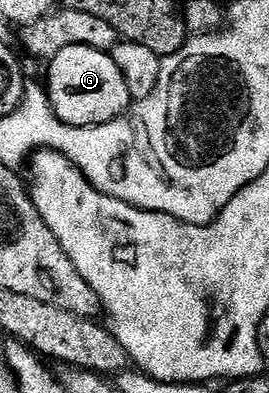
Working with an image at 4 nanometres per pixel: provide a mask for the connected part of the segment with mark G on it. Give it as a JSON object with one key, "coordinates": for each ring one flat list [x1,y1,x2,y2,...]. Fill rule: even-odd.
{"coordinates":[[76,45,75,47,63,47,59,55,55,55,48,62,49,65,49,85,47,81,47,92,49,104,61,125,69,125,72,129,93,129,97,125,105,125,108,121,114,121,116,117,126,116,128,107,131,105,127,79,123,71,115,63,112,52,86,45]]}

